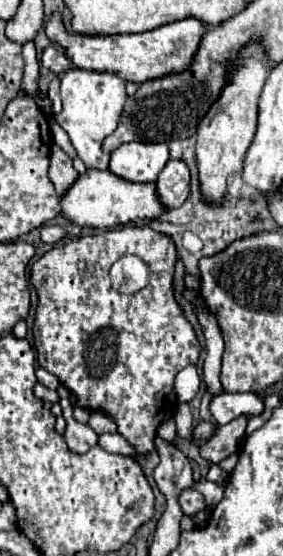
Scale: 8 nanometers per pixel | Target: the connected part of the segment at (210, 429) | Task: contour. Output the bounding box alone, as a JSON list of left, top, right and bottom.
[193,421,217,441]

